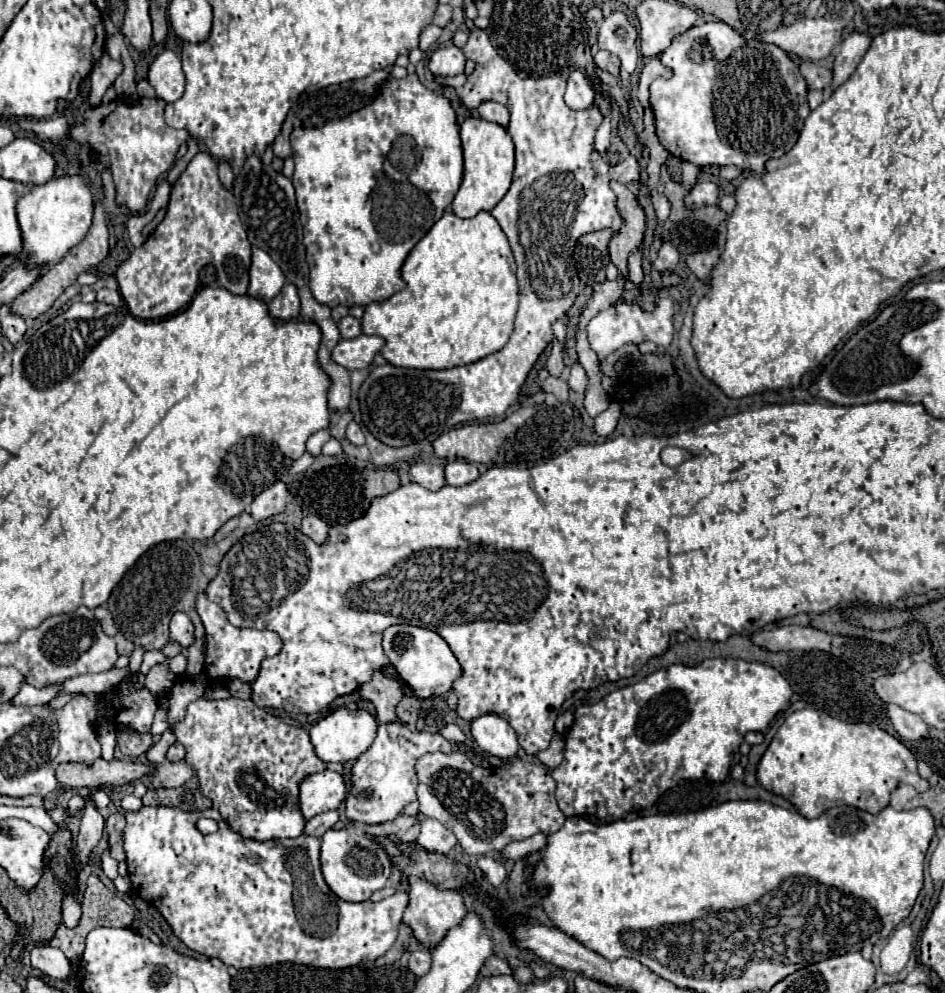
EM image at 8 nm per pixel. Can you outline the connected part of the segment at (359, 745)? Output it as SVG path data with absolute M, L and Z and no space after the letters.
M345 707L329 713L325 719L321 719L319 723L315 723L309 731L311 735L311 743L315 745L317 757L325 763L333 761L333 763L345 763L345 761L355 761L361 753L365 753L371 743L377 737L377 721L375 717L365 711L365 709L357 709L357 711L349 711Z

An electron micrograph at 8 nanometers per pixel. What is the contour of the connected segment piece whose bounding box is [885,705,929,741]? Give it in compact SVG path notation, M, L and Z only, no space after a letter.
M885 705L887 707L887 713L889 713L889 719L895 727L895 731L907 739L907 741L917 741L917 739L923 739L929 735L929 725L919 717L919 715L913 715L913 713L907 713L903 709L899 709L897 705Z

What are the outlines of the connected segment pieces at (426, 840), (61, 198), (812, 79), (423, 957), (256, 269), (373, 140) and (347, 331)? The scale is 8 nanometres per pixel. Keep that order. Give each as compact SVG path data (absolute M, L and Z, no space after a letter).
M423 819L417 843L427 851L449 853L453 849L453 845L457 843L457 837L453 835L451 829L443 827L437 819Z
M81 175L53 177L43 185L35 185L31 193L23 195L17 203L17 217L23 233L23 251L15 257L29 255L29 265L59 263L65 253L81 243L93 223L95 199L89 183Z
M803 61L799 65L803 77L807 79L807 85L809 89L825 89L831 85L831 79L833 79L833 73L831 69L827 67L821 67L821 65L815 65L813 61Z
M419 949L413 951L409 957L409 969L417 975L423 977L431 969L431 951L429 949Z
M253 247L253 263L249 269L249 295L269 303L285 283L285 275L279 265L259 247Z
M407 75L405 79L385 79L377 87L377 95L371 103L361 107L359 111L349 113L343 119L331 119L323 127L311 127L311 129L293 129L291 131L291 149L293 149L293 161L295 161L295 173L293 173L293 187L297 195L297 207L301 213L301 225L303 225L303 245L307 251L307 265L309 265L309 287L313 297L323 305L369 305L373 301L385 301L393 293L401 291L405 287L405 281L401 279L401 267L407 259L409 251L423 239L423 235L433 227L435 221L441 219L443 211L451 205L461 179L463 179L463 153L461 153L461 139L459 139L459 127L457 127L457 115L451 107L451 101L445 95L437 95L435 91L427 89L417 75Z
M351 315L343 317L339 321L339 331L341 331L341 337L343 339L353 339L353 337L359 337L361 335L361 319L355 319Z

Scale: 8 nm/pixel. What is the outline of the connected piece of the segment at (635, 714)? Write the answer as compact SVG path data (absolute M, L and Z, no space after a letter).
M703 659L693 667L659 669L635 685L605 695L595 705L583 705L575 711L573 729L567 733L563 763L551 773L557 783L559 809L565 817L593 815L601 823L611 823L631 811L649 809L681 779L725 781L743 737L749 731L763 731L785 709L791 695L789 683L769 665L741 659Z

